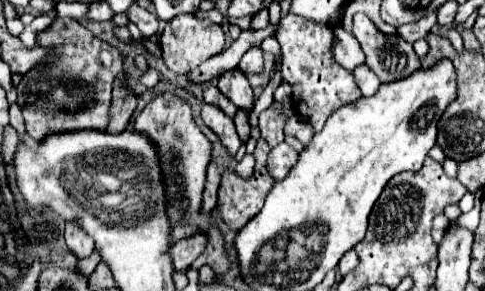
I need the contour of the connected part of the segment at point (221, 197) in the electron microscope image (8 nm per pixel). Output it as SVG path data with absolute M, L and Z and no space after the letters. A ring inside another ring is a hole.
M260 137L258 143L256 143L256 149L254 149L256 167L254 167L252 177L244 179L244 177L236 175L232 169L226 169L222 173L222 183L220 183L220 189L218 189L218 213L220 213L222 221L228 225L228 229L232 229L232 231L240 231L256 213L260 213L260 209L264 207L264 199L266 199L268 191L276 183L266 171L268 153L270 153L270 145Z

